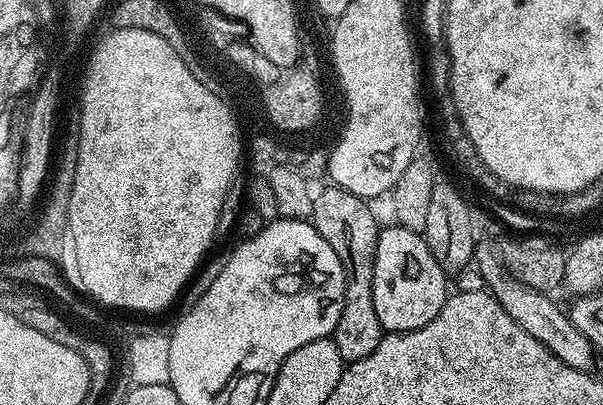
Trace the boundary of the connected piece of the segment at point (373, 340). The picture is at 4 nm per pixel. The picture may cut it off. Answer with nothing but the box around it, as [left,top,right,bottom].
[309,185,385,364]

